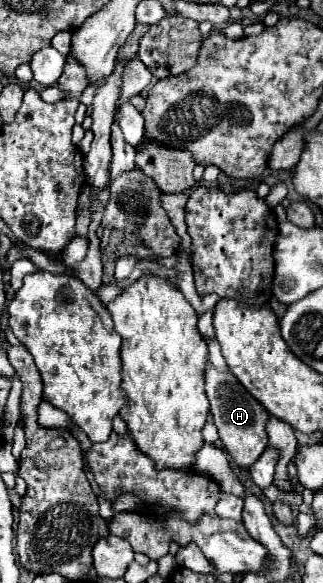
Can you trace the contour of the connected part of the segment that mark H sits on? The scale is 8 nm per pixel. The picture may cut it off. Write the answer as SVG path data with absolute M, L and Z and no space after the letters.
M207 364L207 370L205 370L205 392L207 392L209 404L211 404L213 422L219 428L219 438L223 440L225 450L233 456L233 460L239 466L251 468L259 460L261 452L269 446L267 430L265 430L269 412L265 410L265 406L261 406L259 400L255 400L239 384L239 380L231 372L219 372L211 364Z

